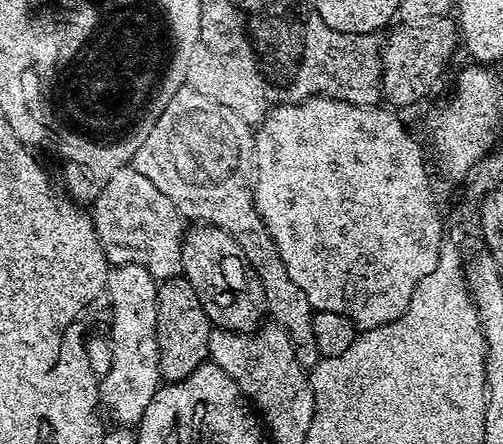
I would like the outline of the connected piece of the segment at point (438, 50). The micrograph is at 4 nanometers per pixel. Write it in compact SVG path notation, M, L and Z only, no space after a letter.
M452 17L434 18L428 24L401 24L398 27L398 30L388 31L389 38L387 34L381 48L381 93L384 101L393 108L413 106L420 98L427 97L429 89L440 80L445 65L452 60L453 53L459 50L459 27Z

